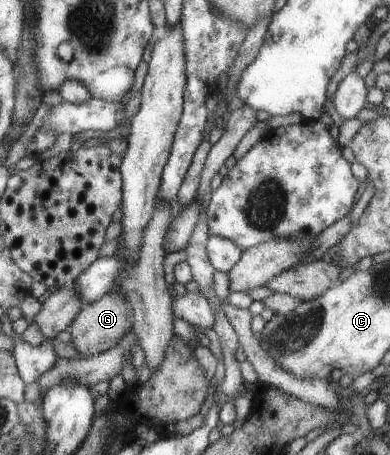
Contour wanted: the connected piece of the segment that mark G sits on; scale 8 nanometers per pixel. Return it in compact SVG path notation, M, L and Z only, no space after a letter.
M106 292L93 303L84 304L67 329L78 355L86 357L114 347L120 341L120 337L131 329L131 321L131 309L123 294Z

